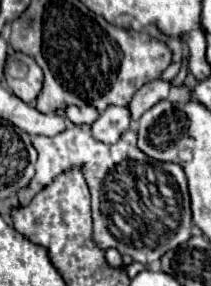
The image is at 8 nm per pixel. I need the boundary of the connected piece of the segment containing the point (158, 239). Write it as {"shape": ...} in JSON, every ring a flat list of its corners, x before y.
{"shape":[[68,124,68,128,56,136,34,136,32,144,38,152,36,176,26,190,18,192,20,206,28,206,30,200,42,188,52,184,58,174,80,166,92,196,92,240,98,248,116,248,136,262,150,264,190,238,192,212,182,166,148,158,136,146,136,134,132,130,128,130,116,144,108,146,92,136,88,124]]}

